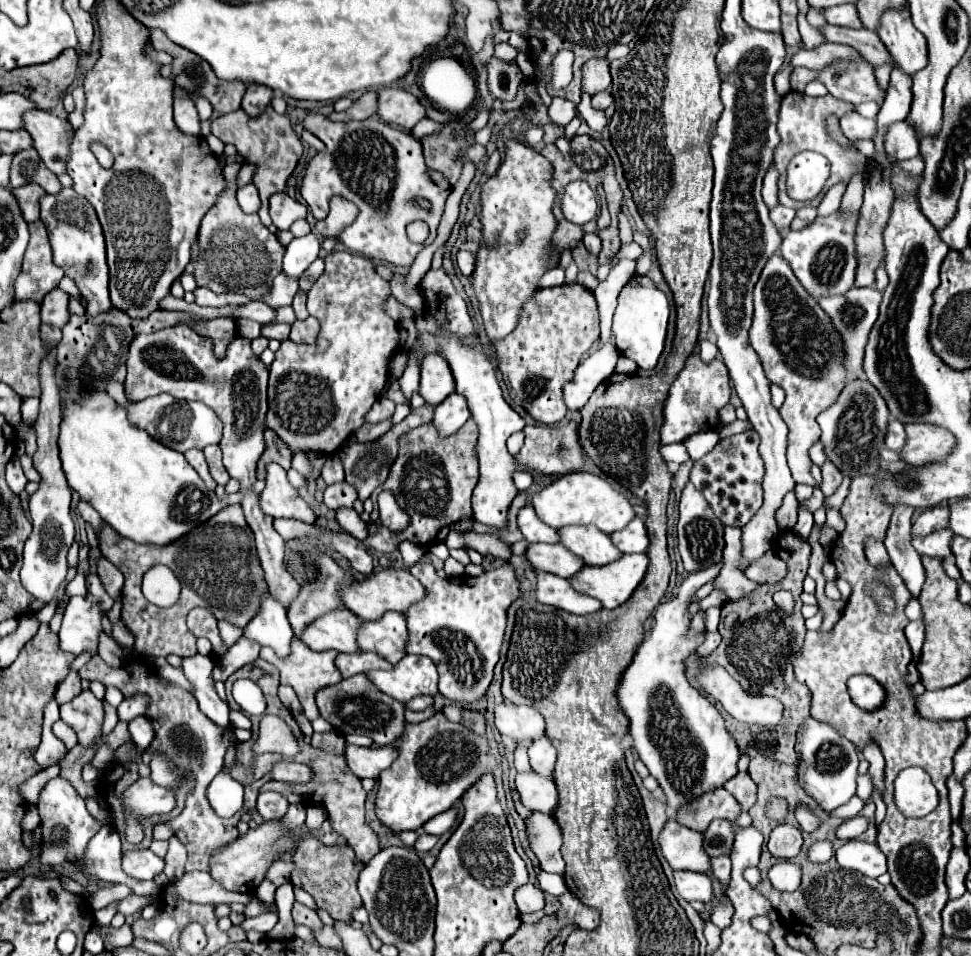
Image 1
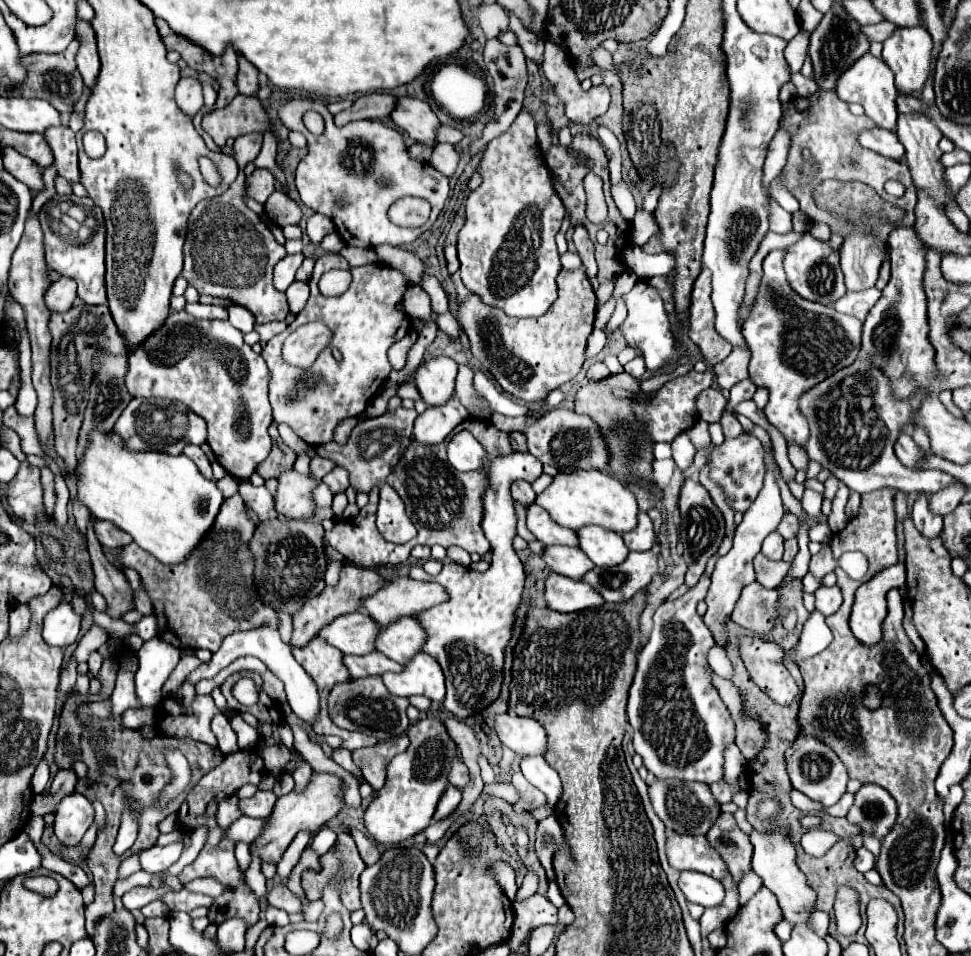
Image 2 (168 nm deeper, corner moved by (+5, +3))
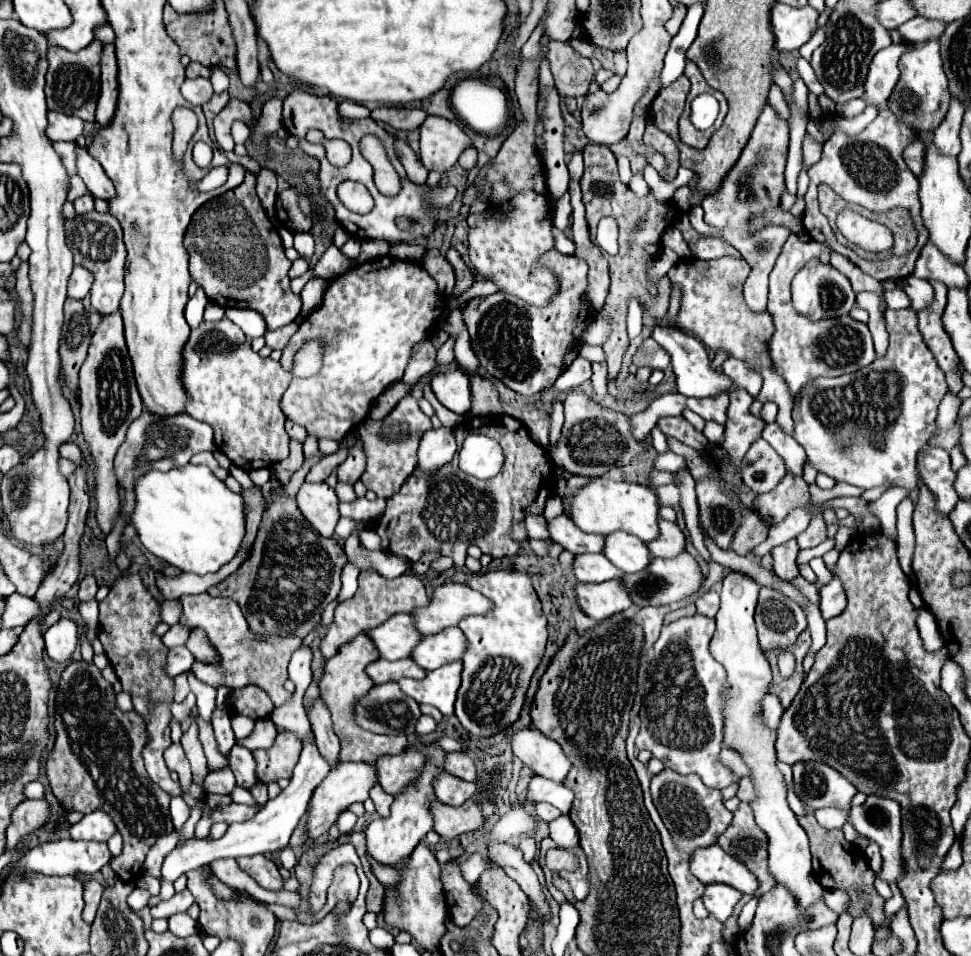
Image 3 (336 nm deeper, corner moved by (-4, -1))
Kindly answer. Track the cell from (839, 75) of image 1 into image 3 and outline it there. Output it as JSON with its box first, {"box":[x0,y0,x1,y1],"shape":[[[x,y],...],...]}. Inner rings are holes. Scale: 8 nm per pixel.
{"box":[864,44,910,110],"shape":[[[892,44],[874,56],[864,82],[864,100],[868,104],[878,106],[880,110],[888,108],[888,98],[900,80],[898,60],[902,52],[908,50],[908,46],[910,44]]]}

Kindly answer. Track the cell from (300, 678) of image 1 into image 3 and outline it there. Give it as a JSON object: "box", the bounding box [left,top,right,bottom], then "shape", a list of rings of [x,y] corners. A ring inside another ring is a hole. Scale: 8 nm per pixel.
{"box":[320,634,408,762],"shape":[[[358,634],[352,642],[346,642],[344,646],[340,646],[332,658],[324,660],[324,668],[322,668],[324,674],[320,678],[320,696],[324,698],[332,714],[334,732],[340,738],[340,762],[374,762],[382,754],[402,752],[408,744],[404,734],[384,736],[384,734],[366,732],[362,728],[358,732],[358,726],[354,722],[354,702],[358,702],[358,698],[364,696],[374,686],[374,682],[364,672],[364,666],[368,666],[376,658],[378,658],[378,652],[374,650],[374,646],[370,646],[370,640],[364,634]]]}

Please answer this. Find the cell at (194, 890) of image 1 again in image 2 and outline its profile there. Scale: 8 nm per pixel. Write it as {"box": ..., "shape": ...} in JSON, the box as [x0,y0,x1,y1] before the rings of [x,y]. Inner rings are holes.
{"box":[123,884,169,910],"shape":[[[161,884],[159,888],[151,888],[151,886],[145,886],[145,888],[131,888],[129,892],[123,894],[123,906],[127,910],[137,910],[137,908],[143,908],[145,904],[157,900],[163,892],[167,892],[169,886],[167,884]]]}

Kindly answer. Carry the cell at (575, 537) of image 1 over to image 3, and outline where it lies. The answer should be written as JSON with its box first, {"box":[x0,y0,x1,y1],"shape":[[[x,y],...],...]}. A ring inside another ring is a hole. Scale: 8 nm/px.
{"box":[604,530,652,574],"shape":[[[622,530],[606,536],[604,556],[622,572],[628,572],[628,574],[644,570],[652,558],[642,540]]]}

